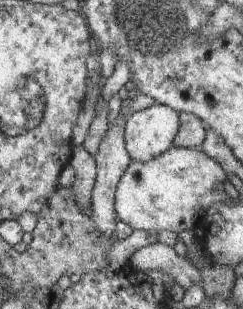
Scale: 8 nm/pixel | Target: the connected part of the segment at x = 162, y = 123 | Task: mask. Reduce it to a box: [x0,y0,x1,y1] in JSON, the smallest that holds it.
[125,104,179,162]

